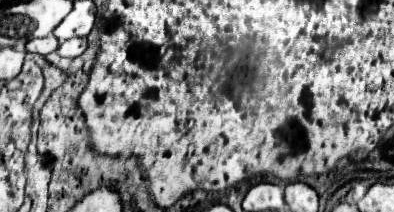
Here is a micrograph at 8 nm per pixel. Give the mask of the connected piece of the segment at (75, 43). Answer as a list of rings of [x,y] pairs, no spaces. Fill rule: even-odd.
[[[72,37],[72,39],[66,40],[68,41],[60,43],[60,49],[58,49],[58,53],[60,53],[62,57],[78,57],[78,55],[82,55],[82,53],[86,51],[86,47],[88,47],[86,37]]]

